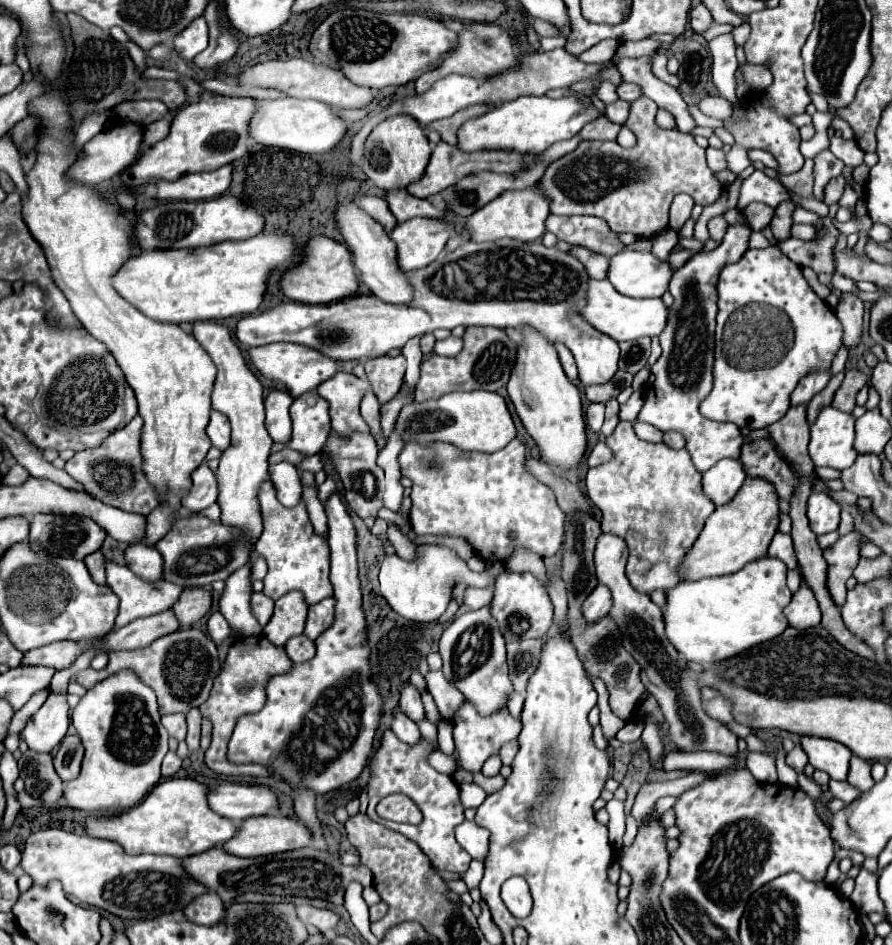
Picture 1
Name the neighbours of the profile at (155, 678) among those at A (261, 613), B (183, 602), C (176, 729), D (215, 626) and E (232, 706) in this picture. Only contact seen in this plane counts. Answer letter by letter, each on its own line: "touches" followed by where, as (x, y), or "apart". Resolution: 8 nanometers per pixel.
A: apart
B: touches (189, 625)
C: touches (173, 713)
D: touches (210, 637)
E: touches (211, 688)

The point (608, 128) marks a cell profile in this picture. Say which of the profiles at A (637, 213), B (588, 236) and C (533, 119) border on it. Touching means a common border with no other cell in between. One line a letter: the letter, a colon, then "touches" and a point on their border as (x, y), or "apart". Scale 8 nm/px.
A: touches (600, 139)
B: apart
C: touches (590, 122)

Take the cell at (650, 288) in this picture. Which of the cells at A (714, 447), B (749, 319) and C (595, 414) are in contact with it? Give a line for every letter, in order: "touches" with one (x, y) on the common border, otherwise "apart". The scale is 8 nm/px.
A: touches (669, 281)
B: apart
C: apart

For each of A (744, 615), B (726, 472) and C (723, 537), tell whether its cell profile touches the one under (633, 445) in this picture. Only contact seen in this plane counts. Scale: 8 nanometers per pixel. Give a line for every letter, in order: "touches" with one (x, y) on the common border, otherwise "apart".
A: touches (674, 586)
B: touches (705, 493)
C: touches (693, 543)

